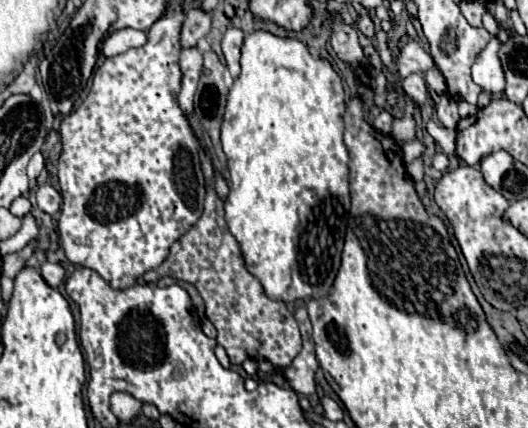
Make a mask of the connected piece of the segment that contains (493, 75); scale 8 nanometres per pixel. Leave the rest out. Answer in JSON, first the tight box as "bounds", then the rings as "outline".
{"bounds":[471,36,505,94],"outline":[[[491,36],[489,44],[479,52],[471,68],[473,82],[489,94],[501,94],[505,88],[505,76],[503,76],[503,68],[497,56],[499,44],[501,42],[497,40],[497,36]]]}

